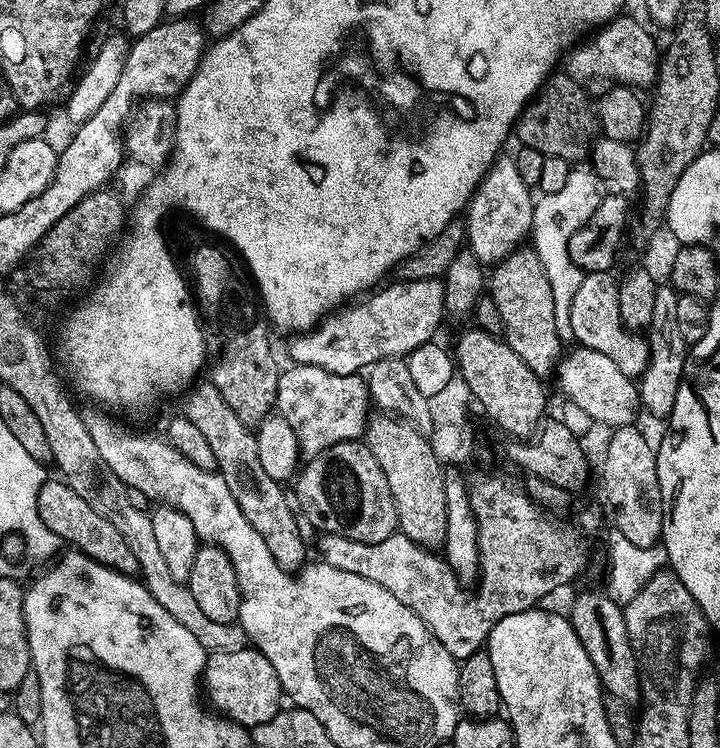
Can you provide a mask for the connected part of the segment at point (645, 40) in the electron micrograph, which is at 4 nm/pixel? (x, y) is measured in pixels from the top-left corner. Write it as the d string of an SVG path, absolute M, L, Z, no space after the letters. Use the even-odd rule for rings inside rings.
M621 14L615 20L595 29L583 42L577 43L567 53L562 68L574 82L603 89L605 86L623 86L641 90L655 85L660 67L661 49L656 40L629 14Z

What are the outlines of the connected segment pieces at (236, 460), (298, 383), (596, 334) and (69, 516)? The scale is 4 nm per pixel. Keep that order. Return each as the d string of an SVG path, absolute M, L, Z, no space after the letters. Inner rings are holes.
M211 382L200 383L193 383L183 393L182 414L191 424L198 426L198 431L205 436L207 444L214 449L216 471L224 479L226 486L230 486L230 494L234 494L234 502L238 502L238 510L242 510L242 514L246 514L246 522L250 522L250 526L254 526L254 530L258 530L262 542L266 542L266 550L270 550L270 554L274 554L274 562L278 562L283 568L289 570L299 569L306 560L304 536L300 533L301 521L298 519L297 509L294 507L289 493L288 496L284 493L285 485L266 474L265 467L262 466L258 456L257 433L249 425L244 424L242 418L238 418L238 414L234 414L234 410L230 410L230 406L226 406L226 398L222 398L222 394L218 394L218 390Z
M292 364L288 368L285 367L278 378L275 411L289 423L291 430L294 430L301 457L311 458L322 454L322 450L330 450L330 446L334 446L338 442L360 440L368 431L370 419L368 408L370 409L370 397L363 375L330 374L330 370L322 370L322 366Z
M611 271L607 272L585 272L582 278L582 286L574 293L570 302L570 330L572 340L582 347L596 350L606 354L631 378L638 378L644 373L648 366L648 341L640 340L633 329L627 328L620 317L618 310L618 290L620 289L617 277Z
M59 478L45 479L38 492L39 517L47 528L71 547L86 554L92 561L105 565L107 568L118 570L133 577L139 573L138 560L134 550L126 543L126 538L115 529L112 522L95 513L93 509L70 486Z

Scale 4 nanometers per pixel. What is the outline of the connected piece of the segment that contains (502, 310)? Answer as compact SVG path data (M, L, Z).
M521 246L510 253L508 257L495 265L490 272L490 295L494 298L494 306L498 306L498 314L502 314L504 327L503 341L534 370L534 374L541 378L550 377L557 371L557 365L562 359L562 341L558 334L558 322L554 322L554 290L550 290L550 278L546 278L546 266L538 258L538 254L531 247Z

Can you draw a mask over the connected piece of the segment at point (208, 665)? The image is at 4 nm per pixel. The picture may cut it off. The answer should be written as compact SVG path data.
M245 646L237 651L216 651L208 655L204 664L202 686L212 705L227 719L247 728L261 725L274 718L282 709L283 688L270 660L256 649Z

